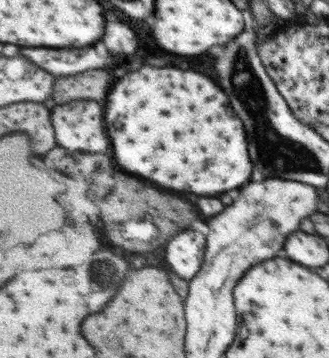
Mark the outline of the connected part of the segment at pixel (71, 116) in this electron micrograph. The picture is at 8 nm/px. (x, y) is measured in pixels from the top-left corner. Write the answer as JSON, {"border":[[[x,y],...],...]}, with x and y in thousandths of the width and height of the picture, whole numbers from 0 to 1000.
{"border":[[[216,282],[155,304],[173,399],[210,422],[319,427],[331,388],[313,349],[313,299],[295,282]]]}

